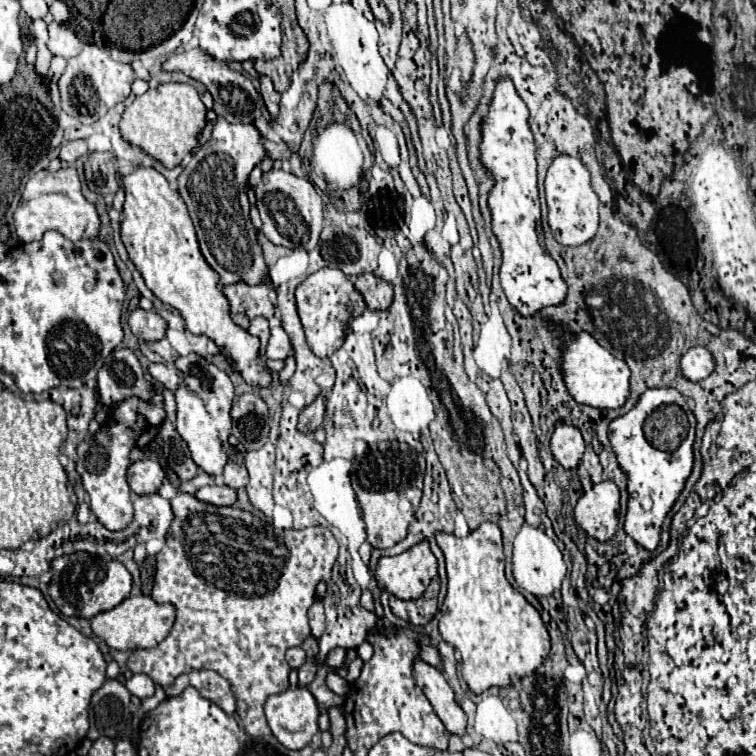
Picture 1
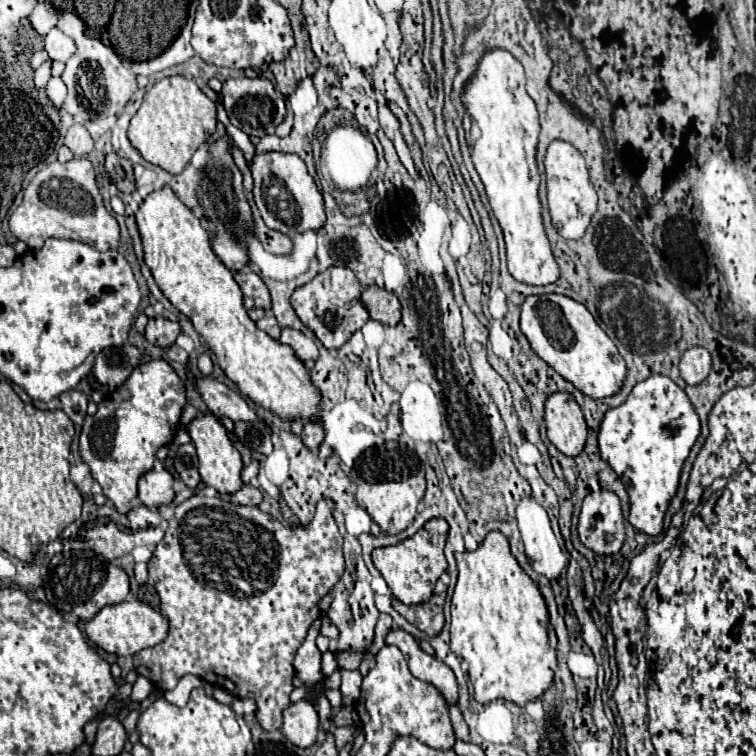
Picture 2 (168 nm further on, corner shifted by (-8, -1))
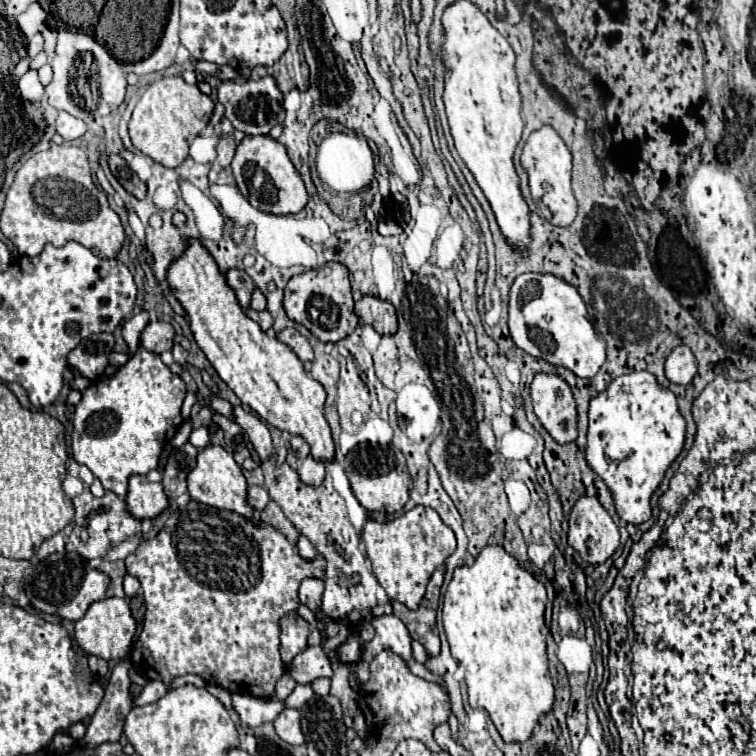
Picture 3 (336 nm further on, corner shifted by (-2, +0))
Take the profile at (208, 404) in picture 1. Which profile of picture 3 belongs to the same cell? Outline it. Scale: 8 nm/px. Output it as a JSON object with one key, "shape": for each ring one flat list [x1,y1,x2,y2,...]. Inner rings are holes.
{"shape":[[206,446,198,454,196,468,188,474,186,482,188,482,188,494,192,500,206,504,206,506,212,506,212,508,218,508,218,510,236,512,236,514,248,518,250,522,260,524,260,518,256,518,254,508,248,506,248,500,246,500,248,486,246,486,246,478,242,474,242,468,234,462,232,454,228,454,222,446]]}

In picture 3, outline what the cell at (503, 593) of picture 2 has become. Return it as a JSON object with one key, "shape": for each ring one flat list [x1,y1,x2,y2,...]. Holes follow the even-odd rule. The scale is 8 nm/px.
{"shape":[[486,546,472,566,456,568,444,596,444,632,454,660,466,668,466,684,470,696,468,702,470,706,488,710,504,742,530,740,540,716,548,714,554,704,554,684,546,660,546,636,550,630,544,624,544,606,544,584,540,584,530,572,522,570,502,546]]}

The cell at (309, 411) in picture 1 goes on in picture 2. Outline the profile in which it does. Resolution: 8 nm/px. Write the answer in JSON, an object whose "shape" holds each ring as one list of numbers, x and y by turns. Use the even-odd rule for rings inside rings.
{"shape":[[310,421,302,429,302,441,308,449,318,449,318,445,324,441,324,427,322,421]]}

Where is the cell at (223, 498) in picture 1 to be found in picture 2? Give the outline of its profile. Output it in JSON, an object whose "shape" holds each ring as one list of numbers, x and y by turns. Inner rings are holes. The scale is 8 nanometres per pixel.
{"shape":[[242,485,236,493,230,493,228,499,234,505,258,505,262,501,262,493,252,485]]}

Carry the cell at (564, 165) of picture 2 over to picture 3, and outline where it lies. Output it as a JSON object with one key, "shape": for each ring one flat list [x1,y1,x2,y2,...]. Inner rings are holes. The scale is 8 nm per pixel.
{"shape":[[542,126,534,130,520,154,520,164,528,174,530,196,538,208,538,214,552,222,554,226,570,226,576,216,576,200,570,188,570,172,572,172,572,156,552,126]]}

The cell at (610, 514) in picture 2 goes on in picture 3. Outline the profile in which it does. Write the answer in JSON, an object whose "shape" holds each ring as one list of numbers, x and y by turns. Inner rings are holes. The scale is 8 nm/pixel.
{"shape":[[582,496,568,518,568,544,584,562,604,564,620,544,620,534,598,498]]}

